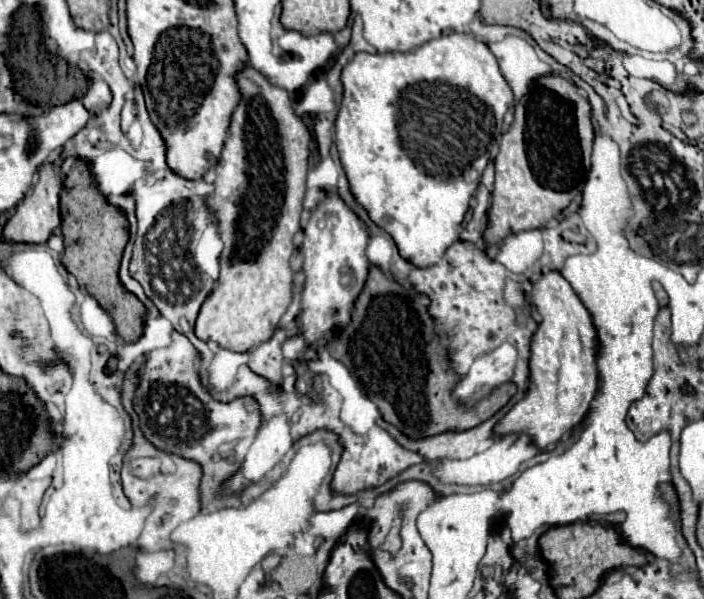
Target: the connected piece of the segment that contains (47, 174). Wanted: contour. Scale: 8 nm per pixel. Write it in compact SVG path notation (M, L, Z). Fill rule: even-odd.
M52 162L44 164L38 172L38 182L32 186L30 194L24 196L24 200L16 206L14 214L10 216L6 228L4 228L4 238L10 242L32 242L32 244L42 244L50 238L50 234L60 226L60 192L64 188L64 174L60 168L56 168Z

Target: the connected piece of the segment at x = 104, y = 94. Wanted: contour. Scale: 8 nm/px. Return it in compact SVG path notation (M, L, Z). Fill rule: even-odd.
M92 80L88 92L82 100L86 110L92 112L92 114L98 114L98 112L106 110L110 106L110 102L112 102L112 92L110 92L108 84L102 82L102 80Z

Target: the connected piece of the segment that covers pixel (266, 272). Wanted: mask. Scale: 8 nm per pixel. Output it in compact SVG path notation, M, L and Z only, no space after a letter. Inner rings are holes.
M246 64L236 74L236 84L240 88L240 102L232 112L228 138L216 164L216 188L210 194L210 208L214 210L220 238L224 240L224 250L220 256L220 278L218 286L200 308L196 320L196 336L206 342L214 340L226 350L244 352L270 340L294 298L294 270L290 266L290 256L294 254L292 238L300 230L312 136L302 118L294 112L290 94L284 88L274 86L262 72Z

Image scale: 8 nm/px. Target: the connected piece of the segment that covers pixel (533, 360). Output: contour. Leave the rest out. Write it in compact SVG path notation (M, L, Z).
M546 270L530 286L528 300L540 316L532 336L530 356L530 388L514 408L502 418L498 436L512 432L528 432L536 448L544 450L568 436L584 418L598 392L596 372L596 328L590 312L578 300L570 282L556 270Z

